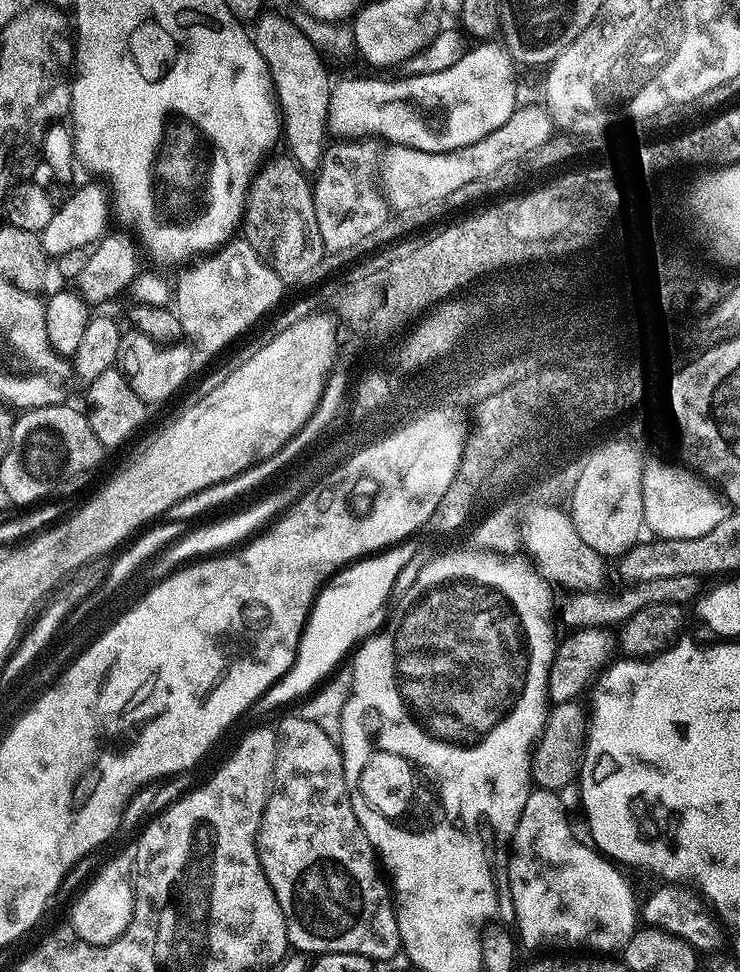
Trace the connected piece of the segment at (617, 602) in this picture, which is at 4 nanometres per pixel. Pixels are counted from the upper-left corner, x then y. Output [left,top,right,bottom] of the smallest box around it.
[564,576,702,630]

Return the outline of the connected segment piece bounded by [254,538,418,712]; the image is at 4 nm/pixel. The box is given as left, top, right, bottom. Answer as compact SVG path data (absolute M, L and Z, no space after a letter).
M412 538L401 540L399 544L365 556L340 569L320 589L315 602L312 603L312 612L304 623L304 632L300 636L300 645L296 651L296 661L277 684L271 684L258 697L254 705L255 711L272 712L291 700L299 701L307 697L317 685L329 679L332 673L341 667L340 659L344 655L347 657L373 632L380 631L386 619L386 609L394 596L395 579L401 573L402 566L418 552L416 542Z

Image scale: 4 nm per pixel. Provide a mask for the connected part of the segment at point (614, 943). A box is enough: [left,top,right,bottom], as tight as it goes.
[508,787,638,954]

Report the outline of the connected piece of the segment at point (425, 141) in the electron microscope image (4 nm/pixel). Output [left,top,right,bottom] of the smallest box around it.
[327,42,518,152]

